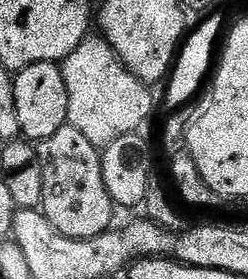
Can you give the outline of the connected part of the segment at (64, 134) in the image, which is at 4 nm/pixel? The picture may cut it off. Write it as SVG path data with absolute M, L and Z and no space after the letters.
M70 124L53 132L49 140L38 143L39 162L43 165L41 172L42 212L61 232L70 238L96 238L112 229L111 210L113 203L109 188L105 188L103 179L103 160L100 151L77 128Z

